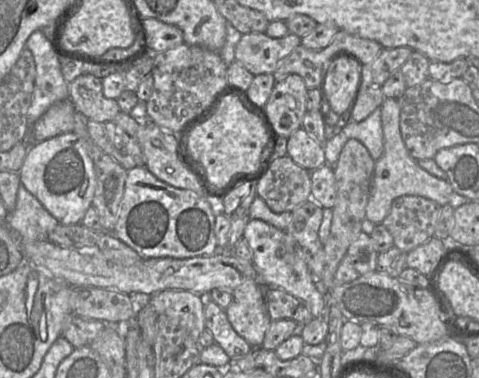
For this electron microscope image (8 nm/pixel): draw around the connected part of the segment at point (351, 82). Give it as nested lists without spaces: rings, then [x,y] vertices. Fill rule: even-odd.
[[[342,54],[330,63],[321,87],[324,99],[336,114],[343,115],[354,106],[362,76],[362,64]]]

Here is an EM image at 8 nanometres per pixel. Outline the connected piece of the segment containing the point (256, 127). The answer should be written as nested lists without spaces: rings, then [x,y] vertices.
[[[228,95],[216,112],[198,124],[186,139],[190,156],[205,170],[208,182],[217,188],[226,188],[242,172],[261,168],[263,150],[270,141],[268,125],[254,113],[254,105],[239,95]]]

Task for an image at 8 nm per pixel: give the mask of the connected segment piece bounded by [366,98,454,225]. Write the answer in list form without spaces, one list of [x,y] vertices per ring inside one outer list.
[[[386,98],[380,109],[384,151],[375,161],[370,196],[366,206],[366,220],[375,225],[381,224],[388,215],[393,201],[401,196],[421,196],[435,201],[440,206],[446,205],[454,190],[447,180],[439,179],[424,170],[409,154],[401,136],[400,106],[397,99]]]

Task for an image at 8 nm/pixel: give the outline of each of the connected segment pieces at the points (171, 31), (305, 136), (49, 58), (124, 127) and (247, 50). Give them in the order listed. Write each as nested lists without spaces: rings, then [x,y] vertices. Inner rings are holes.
[[[143,18],[149,52],[157,54],[184,44],[183,32],[177,26],[152,18]]]
[[[302,128],[287,138],[287,156],[308,171],[316,170],[326,164],[323,144]]]
[[[37,30],[28,38],[25,48],[34,58],[36,77],[30,101],[29,114],[33,124],[53,104],[69,99],[68,82],[63,78],[60,57],[68,57],[63,52],[55,32],[51,38]]]
[[[121,111],[113,122],[122,135],[125,153],[133,158],[137,167],[146,167],[157,179],[174,188],[202,194],[202,188],[196,176],[186,168],[179,158],[176,132],[165,131],[148,118],[139,121],[129,113]]]
[[[265,33],[243,34],[235,48],[235,61],[254,76],[274,74],[279,62],[301,45],[301,37],[272,38]]]

